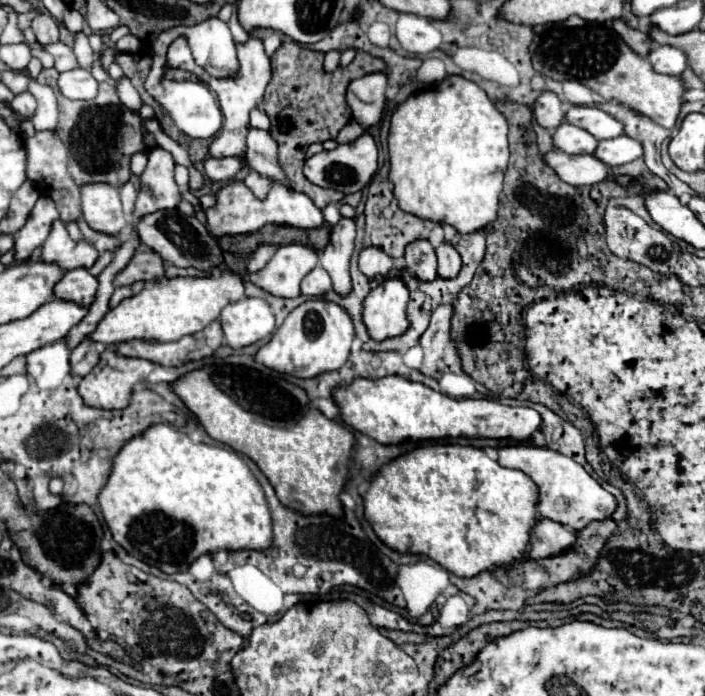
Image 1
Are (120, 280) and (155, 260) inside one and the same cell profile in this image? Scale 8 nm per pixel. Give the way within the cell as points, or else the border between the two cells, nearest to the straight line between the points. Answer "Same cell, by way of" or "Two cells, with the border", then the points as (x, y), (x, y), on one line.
Same cell, by way of (139, 267)

